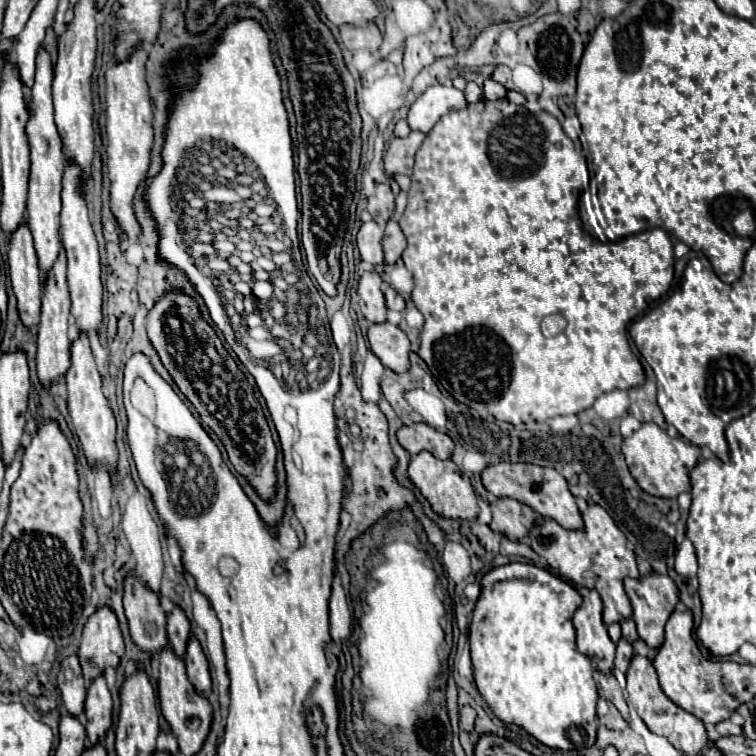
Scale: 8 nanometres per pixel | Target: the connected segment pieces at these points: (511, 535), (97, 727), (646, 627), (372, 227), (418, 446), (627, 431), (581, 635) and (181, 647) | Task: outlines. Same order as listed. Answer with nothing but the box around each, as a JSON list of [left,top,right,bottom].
[[490,497,538,541],[84,677,112,745],[624,575,678,649],[358,221,384,265],[396,423,452,459],[618,407,642,438],[572,589,616,673],[168,607,190,659]]

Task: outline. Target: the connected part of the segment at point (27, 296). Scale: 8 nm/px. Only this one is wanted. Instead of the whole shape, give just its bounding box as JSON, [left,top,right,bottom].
[8,225,40,329]

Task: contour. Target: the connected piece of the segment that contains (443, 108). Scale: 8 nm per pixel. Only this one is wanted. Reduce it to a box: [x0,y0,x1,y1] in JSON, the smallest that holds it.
[408,85,468,133]

